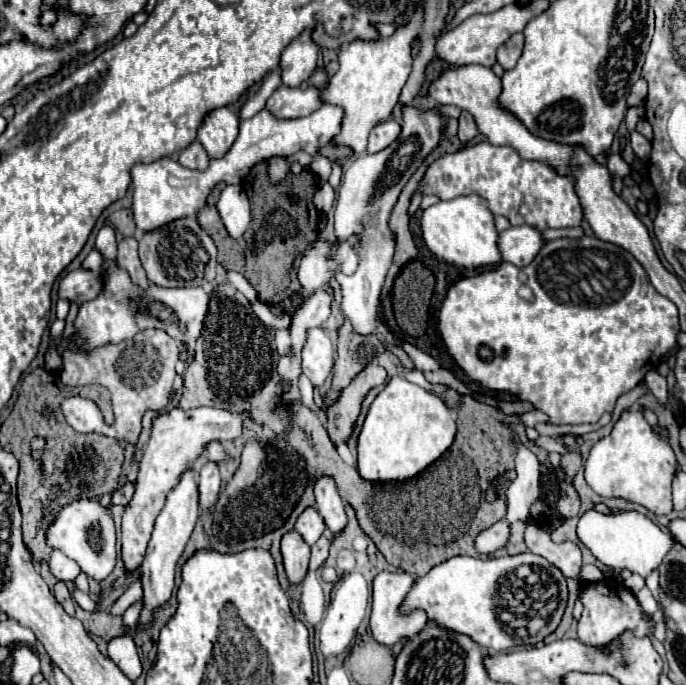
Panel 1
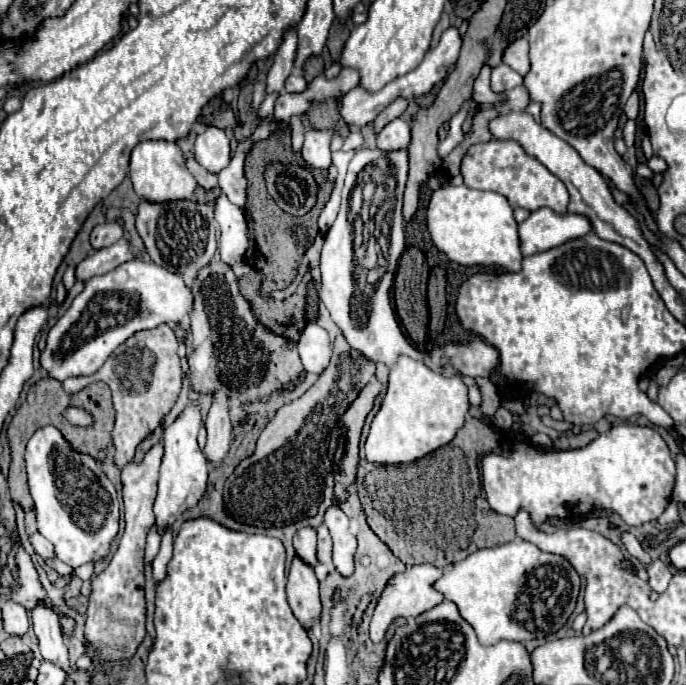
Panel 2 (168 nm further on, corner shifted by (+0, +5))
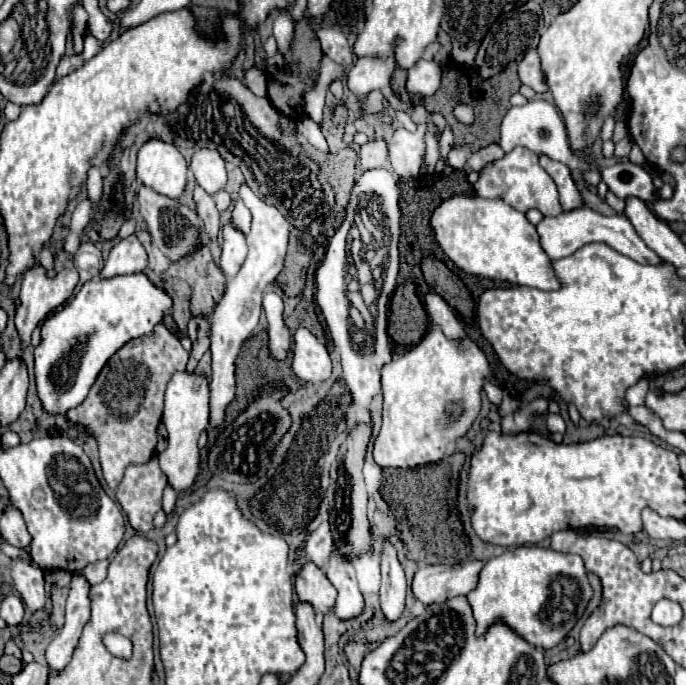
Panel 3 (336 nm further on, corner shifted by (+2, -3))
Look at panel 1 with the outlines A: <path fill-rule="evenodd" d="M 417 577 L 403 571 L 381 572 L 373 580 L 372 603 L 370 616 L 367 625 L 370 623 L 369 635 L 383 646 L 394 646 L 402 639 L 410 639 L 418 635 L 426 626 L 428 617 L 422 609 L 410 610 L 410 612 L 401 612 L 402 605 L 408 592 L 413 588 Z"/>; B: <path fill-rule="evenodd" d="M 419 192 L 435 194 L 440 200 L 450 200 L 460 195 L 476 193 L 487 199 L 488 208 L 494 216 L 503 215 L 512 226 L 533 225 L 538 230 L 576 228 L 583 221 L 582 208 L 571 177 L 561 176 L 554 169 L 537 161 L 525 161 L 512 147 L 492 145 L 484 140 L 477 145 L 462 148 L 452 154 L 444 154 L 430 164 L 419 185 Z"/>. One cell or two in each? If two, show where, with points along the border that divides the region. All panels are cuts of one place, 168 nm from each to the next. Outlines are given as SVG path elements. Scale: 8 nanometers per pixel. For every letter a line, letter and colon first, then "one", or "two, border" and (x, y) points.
A: one
B: one

